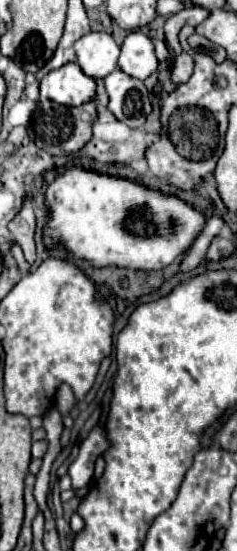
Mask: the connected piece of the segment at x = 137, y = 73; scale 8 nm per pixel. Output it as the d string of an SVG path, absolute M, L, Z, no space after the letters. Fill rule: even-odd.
M139 31L129 33L121 45L121 55L117 65L129 77L141 81L147 79L157 69L157 57L151 39Z

